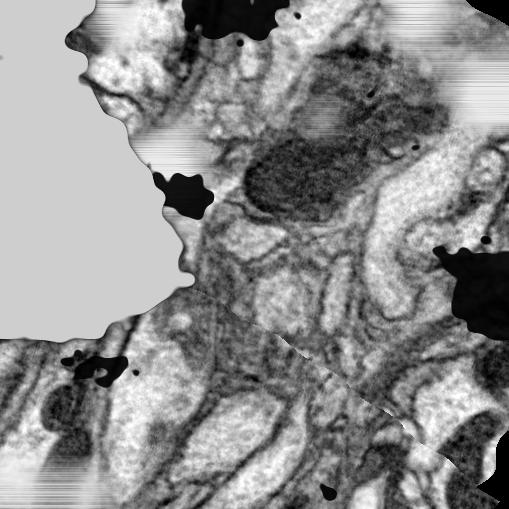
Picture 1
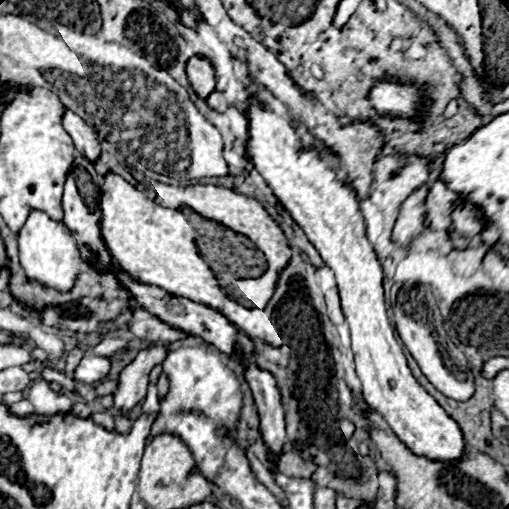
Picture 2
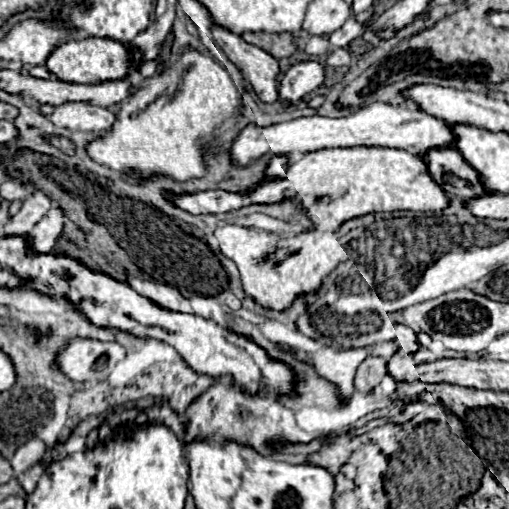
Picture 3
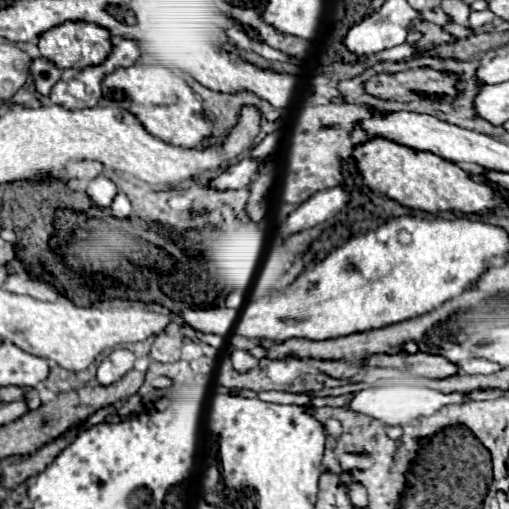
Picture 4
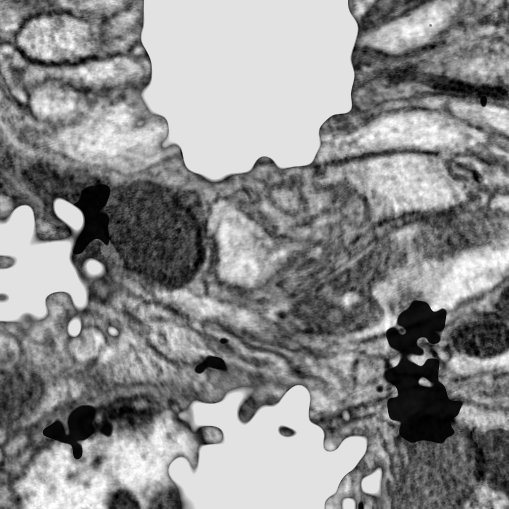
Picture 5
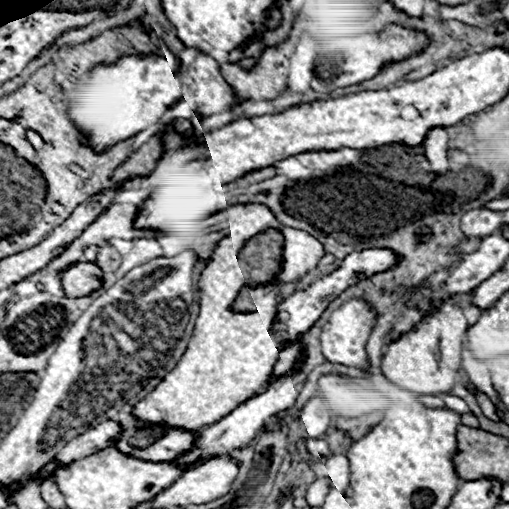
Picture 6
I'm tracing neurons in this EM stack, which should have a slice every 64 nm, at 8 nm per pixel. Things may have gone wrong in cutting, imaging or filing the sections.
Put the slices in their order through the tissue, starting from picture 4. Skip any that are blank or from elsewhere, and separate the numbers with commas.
4, 1, 5, 3, 6, 2

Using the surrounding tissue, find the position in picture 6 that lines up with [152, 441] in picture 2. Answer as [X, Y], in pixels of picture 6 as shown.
[395, 379]

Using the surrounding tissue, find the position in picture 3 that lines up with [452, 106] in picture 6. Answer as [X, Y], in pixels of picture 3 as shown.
[14, 248]

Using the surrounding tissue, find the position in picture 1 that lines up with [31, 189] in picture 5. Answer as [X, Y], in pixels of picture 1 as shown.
[430, 104]

